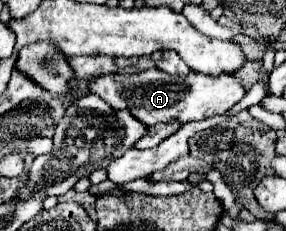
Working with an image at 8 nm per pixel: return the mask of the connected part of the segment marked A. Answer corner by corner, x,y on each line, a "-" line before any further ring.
159,68
135,74
105,74
91,78
87,82
87,92
99,94
113,110
133,112
133,116
137,116
137,120
141,120
145,126
173,120
177,120
179,124
187,124
193,120
219,116
231,110
245,96
245,90
239,80
229,74
223,74
219,78
211,78
197,72
189,72
187,76
169,76

